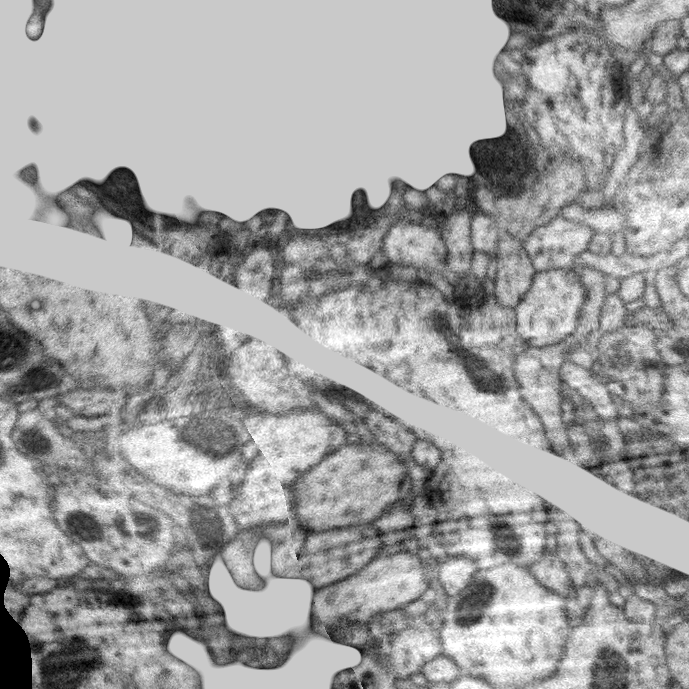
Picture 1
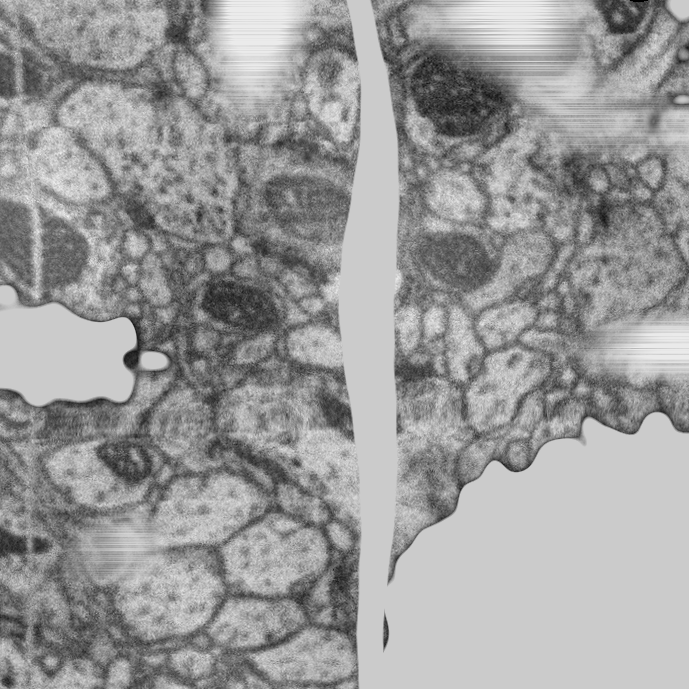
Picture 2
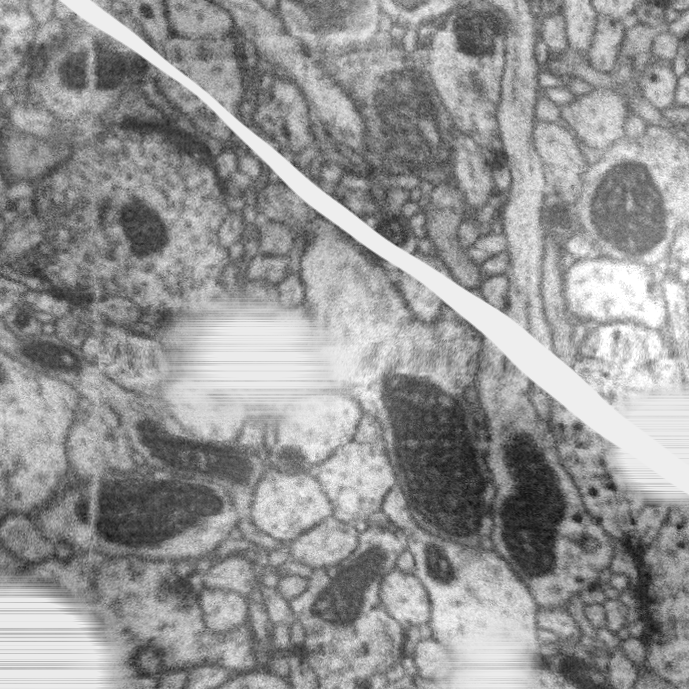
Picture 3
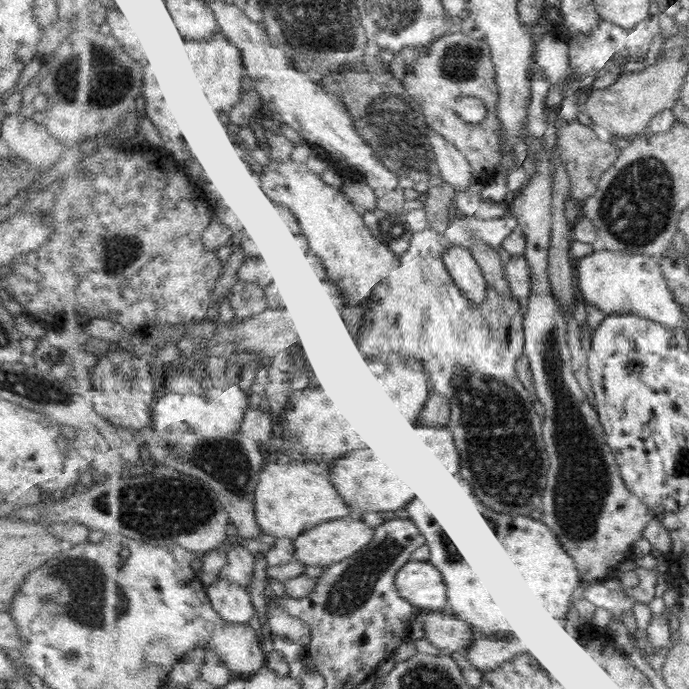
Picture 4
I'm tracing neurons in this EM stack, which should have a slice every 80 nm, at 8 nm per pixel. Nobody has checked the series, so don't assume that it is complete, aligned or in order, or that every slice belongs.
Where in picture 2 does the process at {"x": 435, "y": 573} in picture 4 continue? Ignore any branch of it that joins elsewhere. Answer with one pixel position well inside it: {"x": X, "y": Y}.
{"x": 319, "y": 654}

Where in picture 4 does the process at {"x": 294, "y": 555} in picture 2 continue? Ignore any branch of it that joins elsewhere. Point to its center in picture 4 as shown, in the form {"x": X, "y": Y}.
{"x": 378, "y": 481}

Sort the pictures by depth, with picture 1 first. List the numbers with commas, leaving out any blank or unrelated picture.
1, 2, 3, 4

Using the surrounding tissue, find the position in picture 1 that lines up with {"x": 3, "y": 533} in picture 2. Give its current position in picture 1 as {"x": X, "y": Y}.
{"x": 100, "y": 515}

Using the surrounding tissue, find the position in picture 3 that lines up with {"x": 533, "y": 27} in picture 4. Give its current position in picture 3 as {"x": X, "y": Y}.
{"x": 540, "y": 6}

